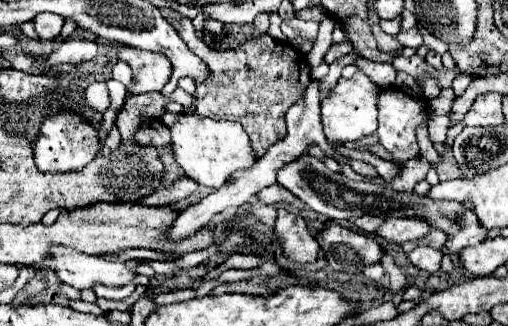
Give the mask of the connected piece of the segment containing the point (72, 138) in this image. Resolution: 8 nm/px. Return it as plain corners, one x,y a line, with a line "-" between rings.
53,113
41,123
41,131
35,139
35,163
41,171
47,173
71,173
83,169
89,161
95,159
99,151
97,129
91,127
85,119
73,113

